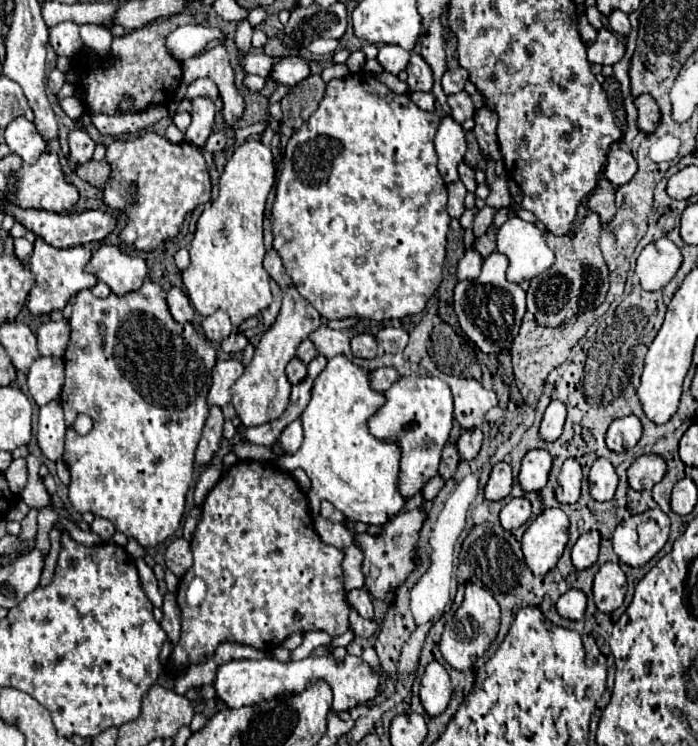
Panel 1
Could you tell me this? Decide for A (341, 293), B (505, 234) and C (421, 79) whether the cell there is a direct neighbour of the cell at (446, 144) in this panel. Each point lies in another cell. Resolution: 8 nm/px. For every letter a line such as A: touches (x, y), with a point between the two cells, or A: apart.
A: touches (436, 154)
B: apart
C: apart

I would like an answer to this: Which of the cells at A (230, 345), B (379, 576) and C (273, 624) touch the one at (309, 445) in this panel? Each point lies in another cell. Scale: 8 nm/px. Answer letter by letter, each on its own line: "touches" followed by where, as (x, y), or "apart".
A: apart
B: touches (358, 521)
C: touches (307, 507)

